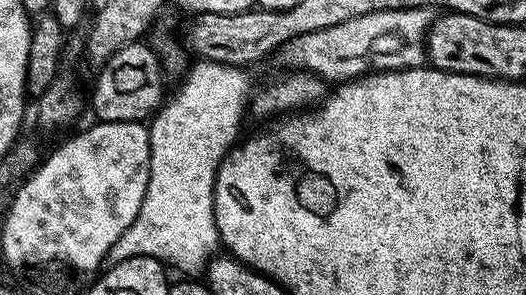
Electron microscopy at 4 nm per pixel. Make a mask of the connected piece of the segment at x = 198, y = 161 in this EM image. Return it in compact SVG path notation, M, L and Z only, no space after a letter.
M199 59L191 63L184 73L182 85L174 97L167 99L149 121L150 129L150 177L148 190L144 190L144 202L134 224L116 238L108 257L110 264L119 264L128 258L151 256L161 260L171 269L179 268L186 278L198 278L205 273L211 260L220 252L218 216L214 213L214 183L218 168L227 152L235 147L242 128L242 115L248 112L252 95L249 71L231 64L212 64Z

